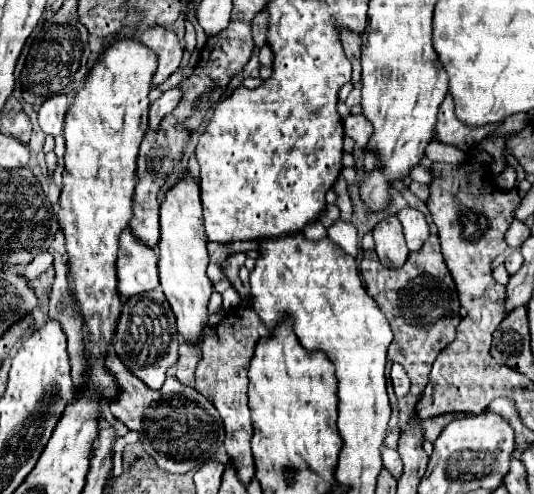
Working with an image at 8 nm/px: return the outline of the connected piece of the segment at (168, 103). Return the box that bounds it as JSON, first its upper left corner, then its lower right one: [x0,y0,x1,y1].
[149,87,181,131]

